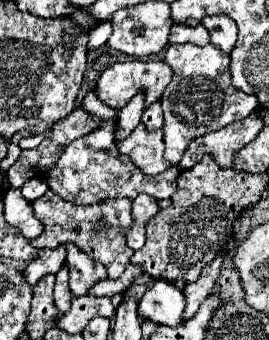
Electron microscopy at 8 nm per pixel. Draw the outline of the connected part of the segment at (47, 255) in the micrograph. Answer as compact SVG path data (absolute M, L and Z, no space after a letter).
M59 246L55 250L43 248L43 250L39 250L37 258L33 262L29 262L29 266L23 270L23 278L31 288L35 288L37 282L45 274L57 274L59 268L63 266L63 262L65 262L65 248L63 246Z

